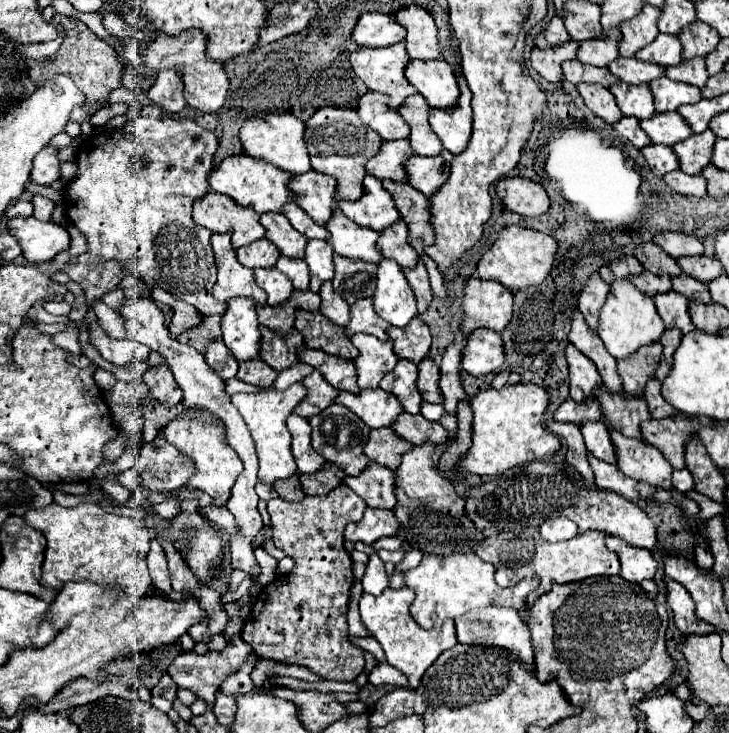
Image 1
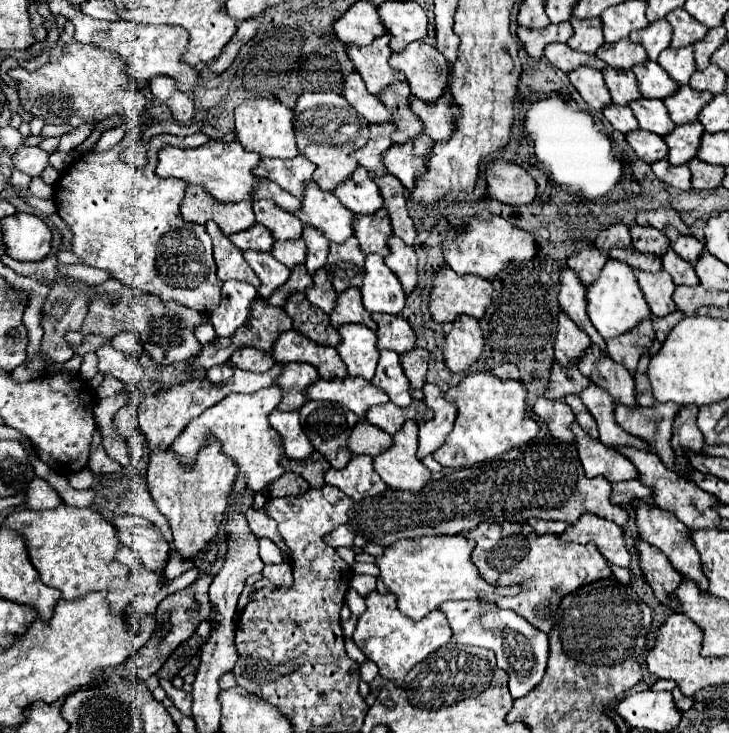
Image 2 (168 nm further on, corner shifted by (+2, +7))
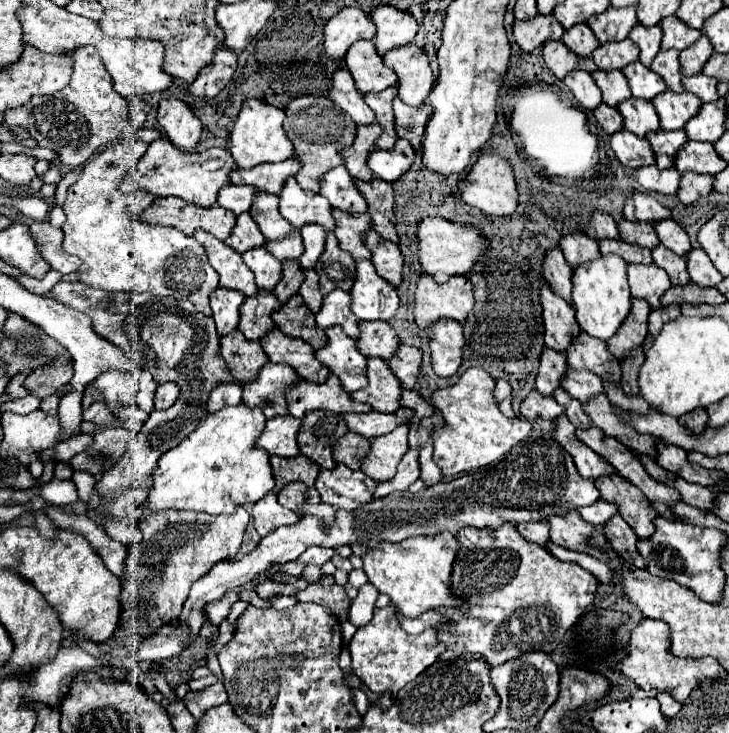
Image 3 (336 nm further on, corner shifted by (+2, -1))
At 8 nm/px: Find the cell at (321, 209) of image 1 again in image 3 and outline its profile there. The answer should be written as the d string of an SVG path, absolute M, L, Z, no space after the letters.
M287 159L283 163L263 163L253 169L237 169L231 173L233 185L255 185L267 193L279 193L289 177L295 177L301 169L299 159Z

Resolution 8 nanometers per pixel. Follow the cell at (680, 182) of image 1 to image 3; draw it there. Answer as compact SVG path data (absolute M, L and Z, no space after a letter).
M655 165L641 167L635 171L637 183L647 191L657 191L665 195L677 195L681 173L677 169L657 169Z

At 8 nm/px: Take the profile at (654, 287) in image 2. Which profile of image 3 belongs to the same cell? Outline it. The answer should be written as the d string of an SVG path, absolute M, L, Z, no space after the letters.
M629 265L627 267L631 295L645 299L651 309L661 309L661 295L671 287L671 281L657 265Z

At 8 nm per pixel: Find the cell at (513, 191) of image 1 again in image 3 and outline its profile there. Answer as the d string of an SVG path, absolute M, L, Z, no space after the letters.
M481 155L477 159L477 163L473 165L471 173L467 175L465 183L459 189L461 189L461 199L467 205L477 207L477 209L481 209L483 213L489 213L489 215L511 215L519 205L517 203L519 193L517 193L513 169L505 159L501 159L497 155Z

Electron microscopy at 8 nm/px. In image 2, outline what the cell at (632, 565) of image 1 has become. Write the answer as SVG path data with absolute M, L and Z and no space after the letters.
M583 513L575 525L569 525L561 535L561 541L573 541L573 543L595 543L599 547L599 553L605 555L605 559L619 567L629 567L631 555L623 541L623 529L615 525L613 521L607 521L603 517L595 517L593 513Z

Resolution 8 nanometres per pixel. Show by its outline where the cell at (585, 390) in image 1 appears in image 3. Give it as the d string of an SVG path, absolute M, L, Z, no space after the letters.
M549 285L539 293L543 305L543 323L545 323L545 345L555 351L567 351L569 343L579 337L579 325L575 321L575 309L551 291Z

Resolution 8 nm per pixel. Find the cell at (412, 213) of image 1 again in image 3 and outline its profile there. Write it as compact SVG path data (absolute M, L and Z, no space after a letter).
M373 177L373 181L369 181L369 183L357 181L357 187L363 193L363 197L367 199L373 229L381 237L385 237L393 243L399 243L399 233L395 227L395 191L393 191L393 187L387 181L377 179L377 177Z

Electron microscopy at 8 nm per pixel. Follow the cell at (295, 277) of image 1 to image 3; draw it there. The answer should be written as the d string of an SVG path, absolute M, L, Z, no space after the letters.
M299 231L291 233L291 237L279 239L279 241L267 241L265 249L279 261L289 261L289 259L299 259L303 253L303 241Z

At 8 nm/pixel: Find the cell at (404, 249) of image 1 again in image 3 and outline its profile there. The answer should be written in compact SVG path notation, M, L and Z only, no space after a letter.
M337 209L333 211L335 217L335 235L339 239L341 249L347 249L355 261L361 259L371 259L371 251L367 249L363 235L367 229L371 229L371 217L369 213L363 215L349 215L349 213L339 213Z

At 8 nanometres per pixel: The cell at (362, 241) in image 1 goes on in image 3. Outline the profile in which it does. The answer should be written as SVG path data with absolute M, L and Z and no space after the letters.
M293 177L283 187L283 193L279 193L279 211L297 229L317 223L325 231L335 231L333 209L327 205L327 199L319 193L307 193Z

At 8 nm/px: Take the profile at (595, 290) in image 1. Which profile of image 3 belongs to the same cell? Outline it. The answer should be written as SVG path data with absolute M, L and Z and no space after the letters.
M579 233L563 237L563 241L561 241L559 247L561 247L561 251L563 251L569 267L573 267L573 269L579 267L579 265L583 265L583 263L595 261L595 259L601 257L597 241L591 241L587 235L579 235Z

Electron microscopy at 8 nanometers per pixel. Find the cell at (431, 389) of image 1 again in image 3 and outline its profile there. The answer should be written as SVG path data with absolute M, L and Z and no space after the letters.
M401 345L395 357L389 361L391 371L397 375L405 389L413 389L421 375L421 351L409 345Z

